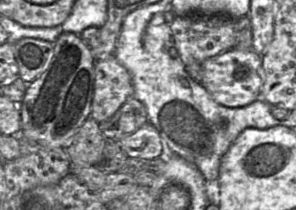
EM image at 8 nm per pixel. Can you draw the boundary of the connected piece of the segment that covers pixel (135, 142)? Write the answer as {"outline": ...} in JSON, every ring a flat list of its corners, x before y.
{"outline":[[149,122,117,142,130,158,152,160,164,155,164,142]]}

